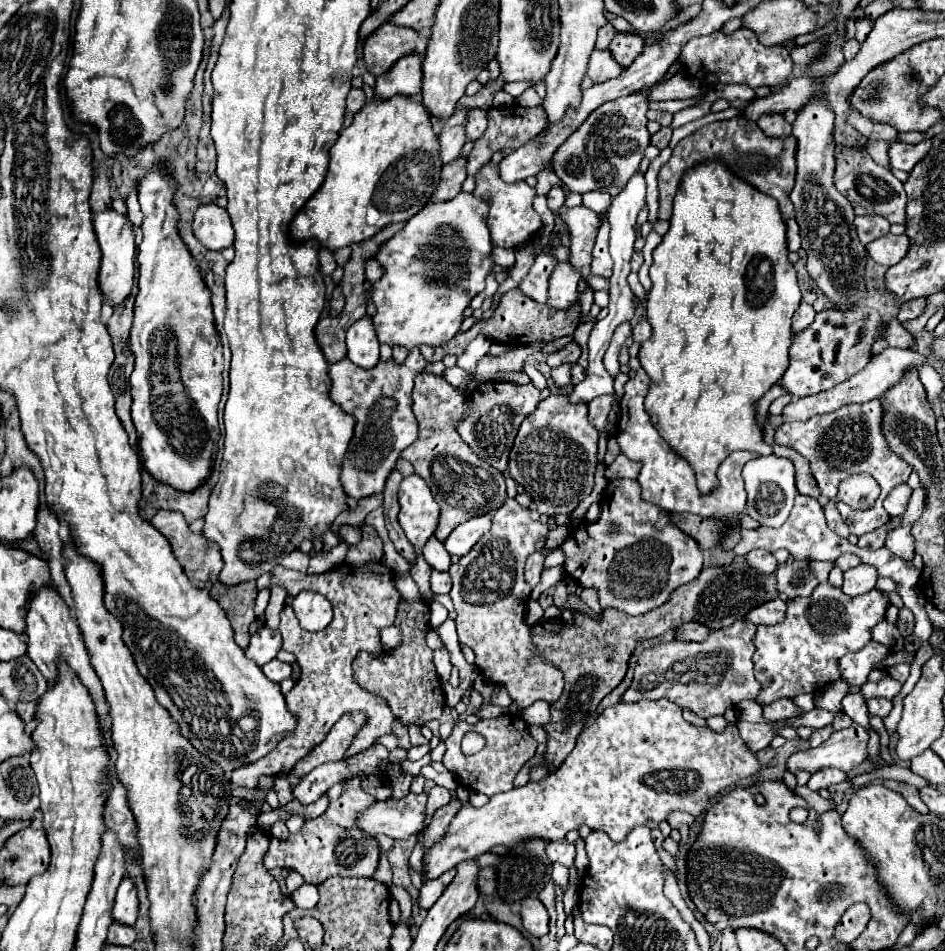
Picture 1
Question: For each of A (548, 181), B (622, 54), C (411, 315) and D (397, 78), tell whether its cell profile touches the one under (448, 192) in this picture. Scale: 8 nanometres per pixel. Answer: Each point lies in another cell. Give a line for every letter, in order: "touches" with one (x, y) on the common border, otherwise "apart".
A: apart
B: apart
C: touches (446, 200)
D: touches (437, 185)

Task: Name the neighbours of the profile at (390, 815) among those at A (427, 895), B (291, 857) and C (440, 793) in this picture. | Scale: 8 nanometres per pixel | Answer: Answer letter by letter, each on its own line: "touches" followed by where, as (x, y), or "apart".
A: apart
B: touches (357, 825)
C: touches (425, 810)

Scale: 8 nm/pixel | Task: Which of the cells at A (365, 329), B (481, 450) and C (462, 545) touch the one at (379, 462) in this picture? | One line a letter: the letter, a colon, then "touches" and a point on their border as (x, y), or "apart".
A: touches (360, 366)
B: apart
C: apart

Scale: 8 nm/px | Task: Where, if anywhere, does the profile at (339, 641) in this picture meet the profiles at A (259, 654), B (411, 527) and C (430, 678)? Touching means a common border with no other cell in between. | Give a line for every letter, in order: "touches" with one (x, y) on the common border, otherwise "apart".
A: touches (280, 637)
B: apart
C: touches (366, 688)

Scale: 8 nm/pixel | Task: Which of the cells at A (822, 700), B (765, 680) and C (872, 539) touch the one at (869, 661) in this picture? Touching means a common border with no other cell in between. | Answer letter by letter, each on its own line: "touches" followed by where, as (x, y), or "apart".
A: touches (846, 681)
B: touches (846, 654)
C: apart

